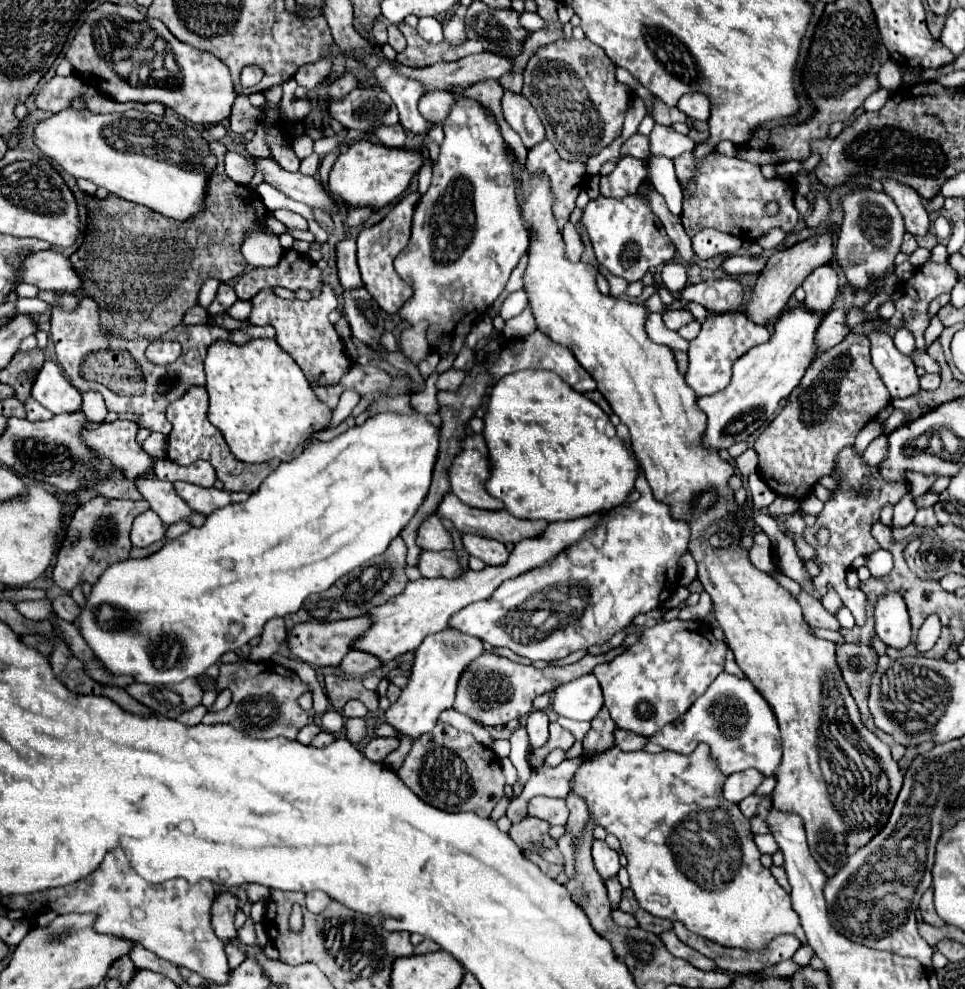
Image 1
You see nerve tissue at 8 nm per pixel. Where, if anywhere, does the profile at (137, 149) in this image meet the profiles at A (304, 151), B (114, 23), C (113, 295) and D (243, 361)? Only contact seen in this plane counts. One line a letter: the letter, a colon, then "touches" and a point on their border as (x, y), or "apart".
A: apart
B: touches (192, 124)
C: touches (166, 215)
D: apart

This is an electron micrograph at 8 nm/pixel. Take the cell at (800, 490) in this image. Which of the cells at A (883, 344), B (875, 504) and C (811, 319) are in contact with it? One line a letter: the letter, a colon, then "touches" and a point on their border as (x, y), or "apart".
A: touches (877, 370)
B: touches (836, 457)
C: touches (800, 379)

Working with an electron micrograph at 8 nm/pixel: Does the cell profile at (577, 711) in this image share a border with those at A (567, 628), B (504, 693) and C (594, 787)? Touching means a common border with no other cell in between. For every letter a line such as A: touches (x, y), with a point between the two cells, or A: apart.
A: apart
B: touches (571, 680)
C: apart

